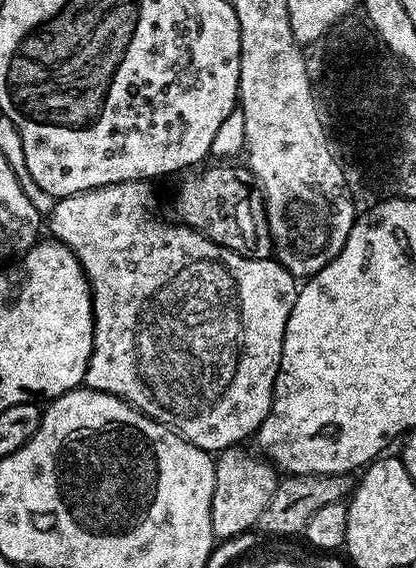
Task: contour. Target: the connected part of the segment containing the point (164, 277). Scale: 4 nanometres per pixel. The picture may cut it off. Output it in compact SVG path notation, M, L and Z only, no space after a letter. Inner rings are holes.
M129 180L119 184L109 184L103 188L93 188L80 194L61 197L48 213L48 232L53 239L66 244L74 252L74 257L86 275L90 284L93 305L94 348L86 370L85 387L95 388L97 392L107 392L130 401L139 412L145 412L153 420L164 422L166 427L179 432L189 444L211 454L225 452L243 443L245 436L253 437L270 412L274 397L274 383L282 357L284 330L292 314L292 306L298 297L299 281L283 264L271 258L253 260L242 256L198 231L188 228L181 222L169 224L166 220L157 220L150 213L154 204L154 192L145 180Z

